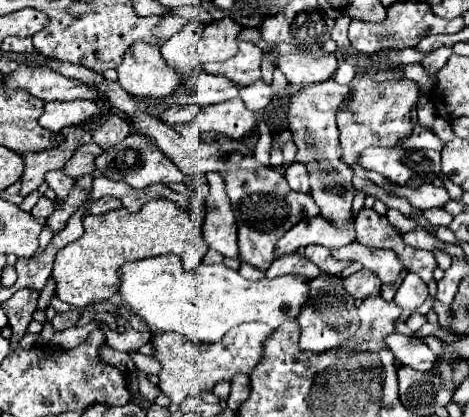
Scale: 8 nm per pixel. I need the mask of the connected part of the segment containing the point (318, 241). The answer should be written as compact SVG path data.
M318 215L318 217L296 223L282 239L278 239L274 257L278 259L290 253L296 253L298 249L308 247L308 245L324 245L328 249L338 249L338 247L352 243L354 239L356 239L354 229L340 231L332 227L330 221L324 221L324 217Z

